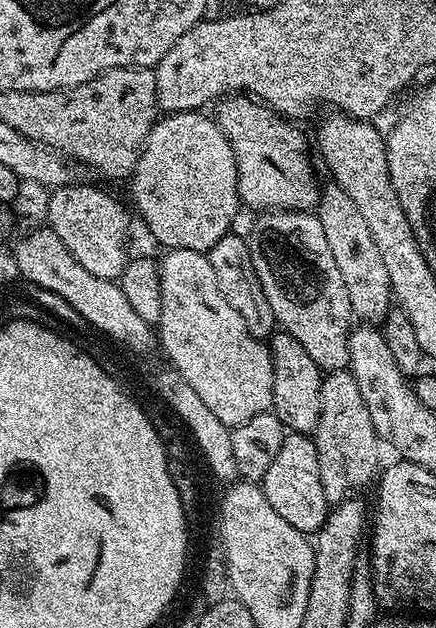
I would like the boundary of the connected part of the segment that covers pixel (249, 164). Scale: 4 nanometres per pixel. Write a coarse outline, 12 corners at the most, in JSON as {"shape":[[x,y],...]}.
{"shape":[[249,95],[217,102],[253,211],[310,211],[312,145]]}

